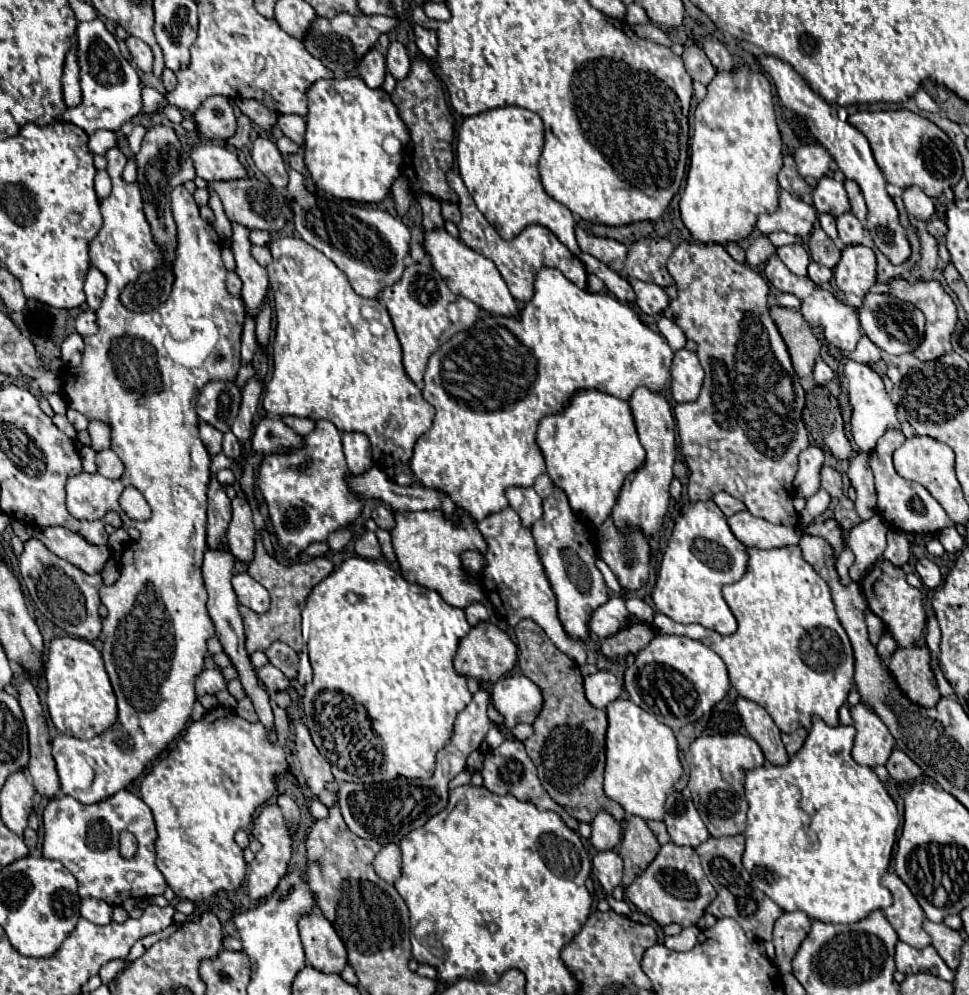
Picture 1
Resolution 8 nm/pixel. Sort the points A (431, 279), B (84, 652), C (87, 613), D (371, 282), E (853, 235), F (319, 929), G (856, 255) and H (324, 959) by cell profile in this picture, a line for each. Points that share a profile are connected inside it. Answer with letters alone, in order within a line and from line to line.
A
B
C
D
E
F H
G

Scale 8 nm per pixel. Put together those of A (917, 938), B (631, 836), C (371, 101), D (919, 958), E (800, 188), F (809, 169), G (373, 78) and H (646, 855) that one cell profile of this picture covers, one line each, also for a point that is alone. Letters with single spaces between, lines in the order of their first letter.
A
B H
C
D
E
F
G

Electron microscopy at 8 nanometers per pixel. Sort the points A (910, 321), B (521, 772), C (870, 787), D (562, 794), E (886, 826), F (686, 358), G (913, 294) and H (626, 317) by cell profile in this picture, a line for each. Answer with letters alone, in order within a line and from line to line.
A
B
C E
D
F
G
H

